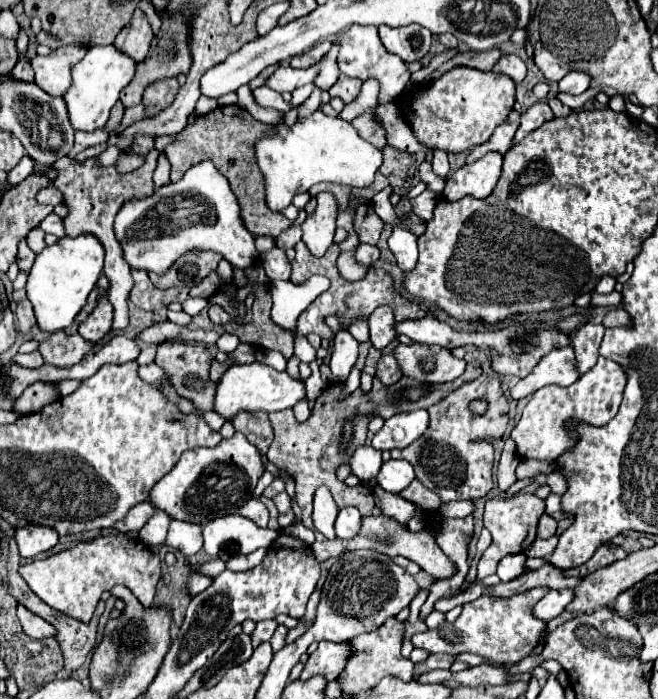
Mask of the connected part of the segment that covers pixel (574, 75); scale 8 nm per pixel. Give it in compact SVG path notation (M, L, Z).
M569 72L561 82L559 82L559 92L567 94L583 94L591 86L591 76L587 72Z

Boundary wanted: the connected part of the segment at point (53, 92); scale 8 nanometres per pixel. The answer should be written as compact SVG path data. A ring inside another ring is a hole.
M69 44L51 50L47 56L33 56L31 68L35 72L35 84L41 86L49 96L63 96L71 82L71 66L79 62L87 50L87 46Z

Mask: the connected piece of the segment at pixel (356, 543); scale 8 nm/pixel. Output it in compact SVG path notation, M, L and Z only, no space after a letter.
M363 516L361 518L361 530L357 532L357 536L353 536L347 544L345 544L345 550L375 550L375 552L381 552L389 558L395 558L395 556L405 556L409 558L411 562L419 564L427 574L431 574L435 580L445 580L445 578L451 578L455 574L455 566L453 562L443 554L443 550L437 546L435 538L427 532L427 530L421 530L421 532L409 532L405 526L397 524L397 520L391 520L387 516Z

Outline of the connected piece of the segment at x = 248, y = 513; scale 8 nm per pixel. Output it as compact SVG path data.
M249 500L243 508L241 508L241 514L249 520L253 520L259 528L267 528L267 520L269 520L269 512L267 512L267 506L261 504L259 500Z

